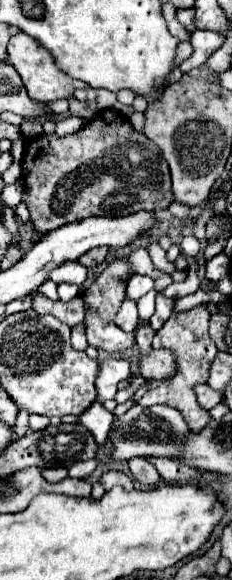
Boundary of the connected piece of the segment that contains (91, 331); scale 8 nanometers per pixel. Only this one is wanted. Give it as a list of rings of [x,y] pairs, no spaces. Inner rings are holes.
[[[86,312],[86,336],[90,346],[108,354],[122,354],[136,344],[136,332],[122,332],[112,322],[100,320],[94,312]]]

